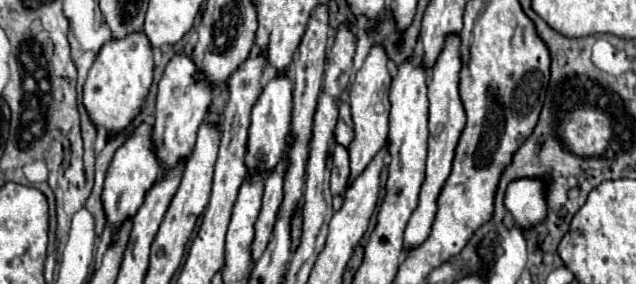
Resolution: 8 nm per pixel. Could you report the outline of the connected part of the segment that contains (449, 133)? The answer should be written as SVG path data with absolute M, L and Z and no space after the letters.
M449 36L443 52L431 70L431 84L427 88L427 98L429 98L429 156L427 156L427 176L421 186L421 196L419 196L419 206L413 212L407 230L405 230L405 248L419 246L425 242L429 236L429 226L433 224L433 214L437 212L437 194L441 192L441 186L445 184L451 162L453 162L453 150L457 146L457 138L461 136L461 130L465 128L465 110L461 106L459 90L457 90L457 74L461 70L461 58L457 54L459 46L459 36Z

